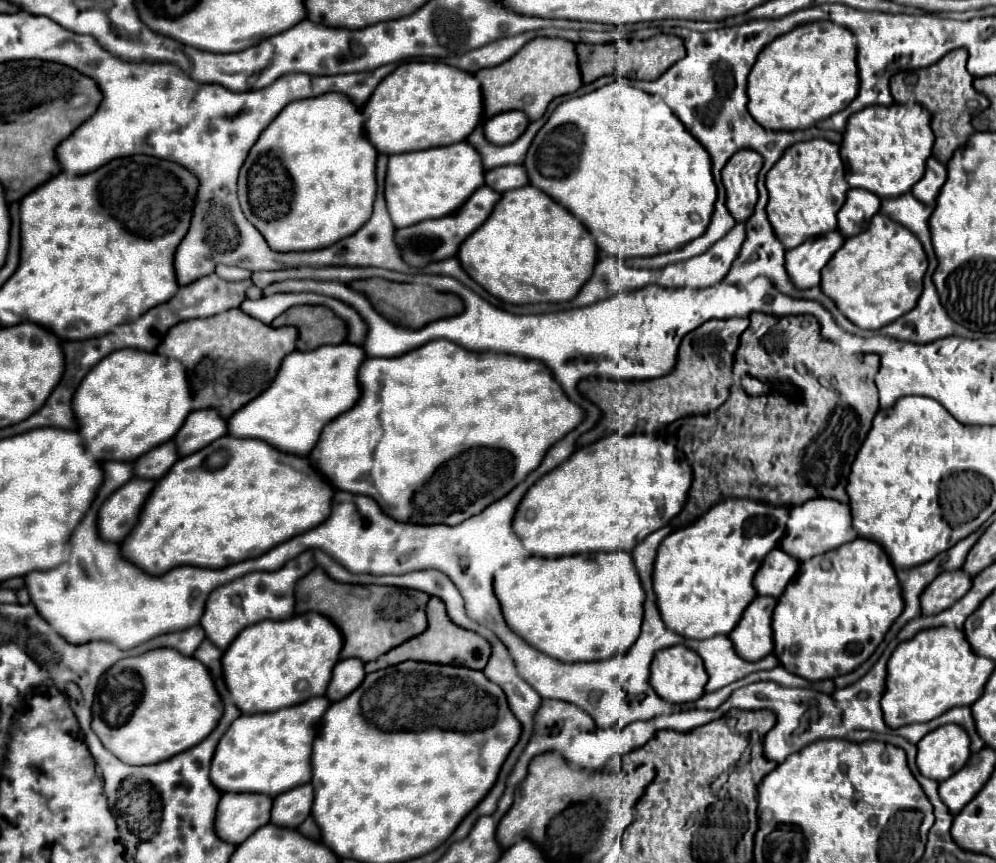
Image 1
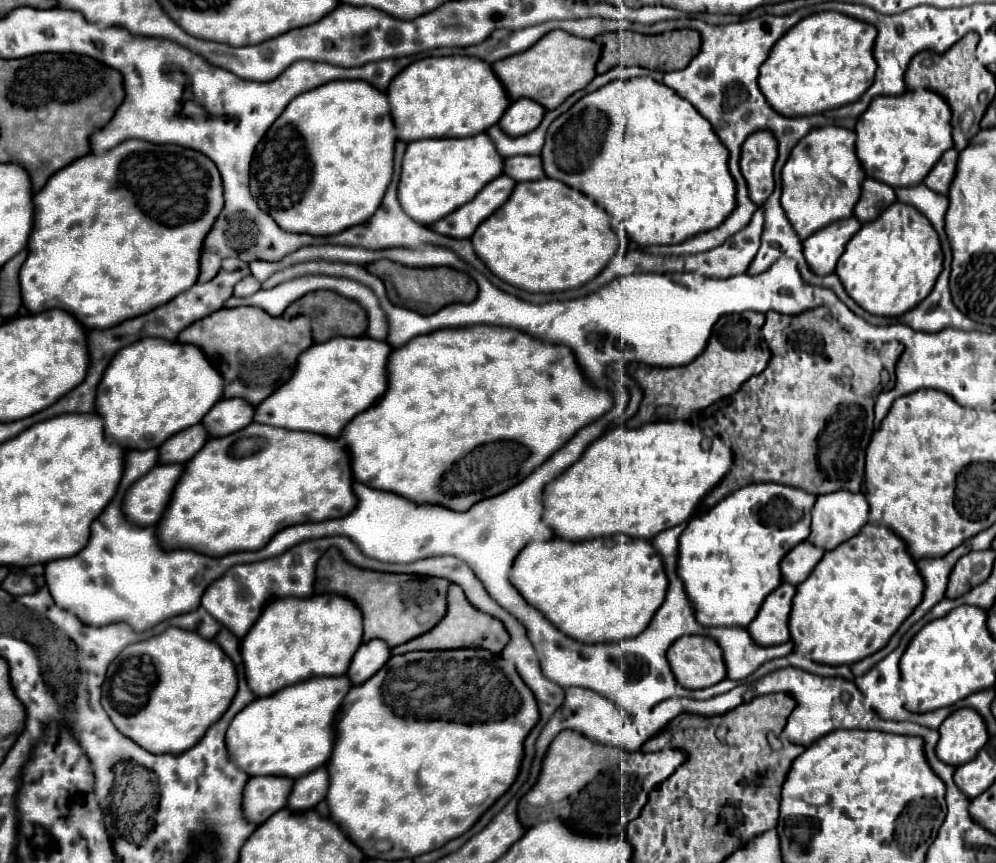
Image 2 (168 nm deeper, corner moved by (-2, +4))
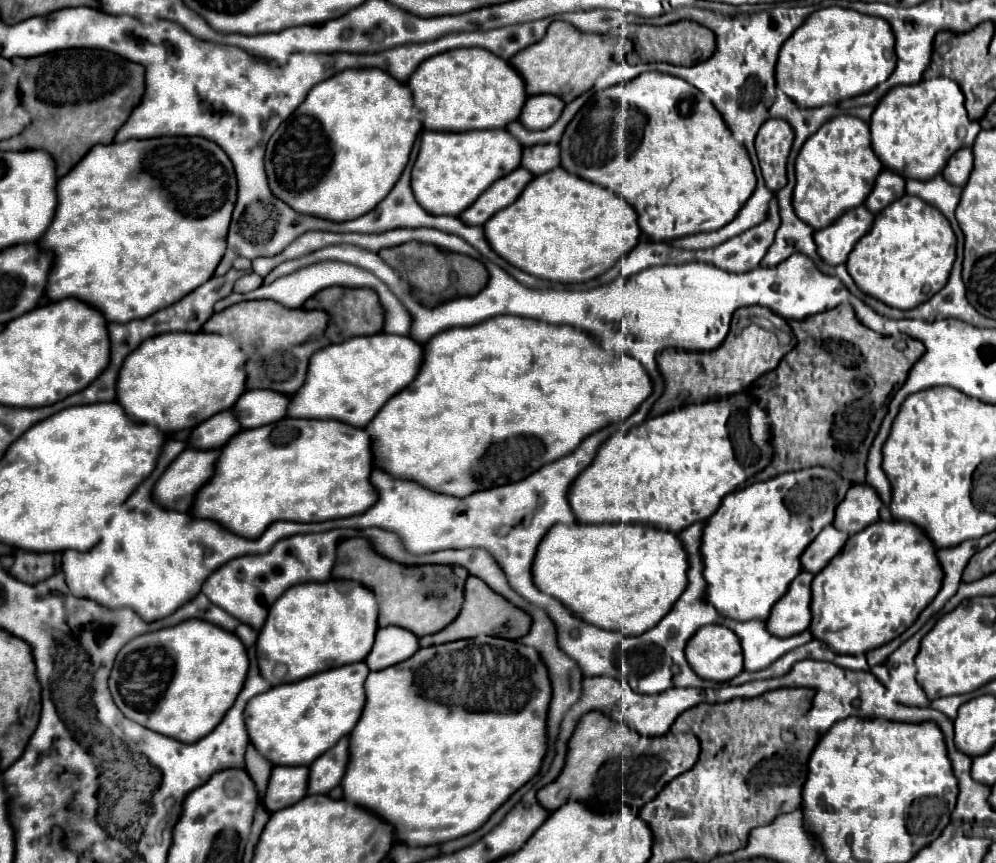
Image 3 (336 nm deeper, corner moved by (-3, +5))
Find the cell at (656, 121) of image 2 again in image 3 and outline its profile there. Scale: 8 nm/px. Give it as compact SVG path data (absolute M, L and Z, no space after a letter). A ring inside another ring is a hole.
M644 72L638 78L634 78L632 82L624 82L624 84L616 84L612 88L606 88L602 92L598 92L594 96L594 102L586 108L582 108L574 120L568 124L562 140L560 140L560 150L562 150L562 168L566 168L568 172L586 178L590 182L596 182L604 188L610 188L614 192L618 192L630 206L634 206L638 210L638 222L642 232L646 232L652 240L676 240L688 234L698 234L698 232L712 232L718 230L722 226L726 226L728 222L732 222L732 218L740 212L740 208L744 206L744 202L752 196L752 190L756 188L756 174L754 174L754 166L752 160L744 148L742 142L736 142L732 132L728 130L722 114L716 110L716 106L706 100L702 96L702 92L698 88L694 88L692 84L688 84L686 80L678 78L678 76L670 76L670 74L662 74L662 72Z

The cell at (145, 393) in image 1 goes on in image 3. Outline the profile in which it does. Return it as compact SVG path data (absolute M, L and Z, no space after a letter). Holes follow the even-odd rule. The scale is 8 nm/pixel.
M160 334L148 338L124 362L118 376L118 404L138 422L156 424L164 432L194 428L212 414L228 410L246 390L248 356L224 334Z

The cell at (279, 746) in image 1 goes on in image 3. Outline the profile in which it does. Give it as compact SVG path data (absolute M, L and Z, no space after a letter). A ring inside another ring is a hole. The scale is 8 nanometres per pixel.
M356 662L258 694L246 706L250 742L274 766L310 766L320 754L354 730L366 704L364 682L368 674L368 664Z

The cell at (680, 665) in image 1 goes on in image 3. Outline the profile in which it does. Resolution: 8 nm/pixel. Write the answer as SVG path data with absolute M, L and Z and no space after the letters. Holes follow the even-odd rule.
M720 624L700 628L686 646L692 670L712 682L728 682L744 670L744 656L738 636Z

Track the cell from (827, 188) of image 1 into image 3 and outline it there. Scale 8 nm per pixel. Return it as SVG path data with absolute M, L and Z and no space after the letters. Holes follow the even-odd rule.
M848 114L830 118L804 142L796 158L794 210L814 230L826 228L844 212L866 202L880 172L882 162L872 150L868 122Z

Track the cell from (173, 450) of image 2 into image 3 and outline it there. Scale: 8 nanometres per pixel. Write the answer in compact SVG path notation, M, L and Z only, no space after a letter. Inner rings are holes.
M230 408L220 414L214 414L206 422L202 422L194 430L194 434L190 438L190 446L202 448L202 450L222 448L224 442L228 442L228 438L232 438L232 434L238 434L238 432L240 432L240 422L234 414L234 408Z

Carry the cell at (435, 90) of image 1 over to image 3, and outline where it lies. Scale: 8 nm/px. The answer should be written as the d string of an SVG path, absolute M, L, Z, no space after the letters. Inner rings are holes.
M456 48L456 50L450 50L450 52L444 52L440 56L432 56L428 60L422 62L422 66L418 66L418 70L412 74L412 78L408 80L408 86L412 90L412 96L414 96L414 104L416 108L422 112L422 124L424 124L424 130L442 130L442 132L466 132L466 130L484 130L484 128L504 128L508 126L508 122L514 122L520 118L522 114L522 106L524 102L528 100L528 96L524 94L524 82L520 82L520 74L516 74L516 70L512 70L512 66L508 66L508 62L496 54L492 54L490 50L484 50L484 48Z

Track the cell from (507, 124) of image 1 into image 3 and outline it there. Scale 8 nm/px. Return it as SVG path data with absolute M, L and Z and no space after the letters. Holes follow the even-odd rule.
M542 94L542 96L530 96L528 102L524 104L520 122L532 130L548 128L552 122L556 122L564 110L564 102L552 94Z

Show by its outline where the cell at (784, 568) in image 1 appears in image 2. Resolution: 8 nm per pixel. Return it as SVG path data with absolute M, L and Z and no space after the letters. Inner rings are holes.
M799 543L795 545L783 559L781 563L781 573L783 573L783 583L803 583L809 573L813 571L815 563L823 557L823 551L813 547L811 543Z

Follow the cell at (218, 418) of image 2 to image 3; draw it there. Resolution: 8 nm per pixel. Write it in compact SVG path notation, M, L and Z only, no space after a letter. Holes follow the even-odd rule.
M248 390L234 404L242 428L258 428L286 416L292 396L272 394L272 390Z

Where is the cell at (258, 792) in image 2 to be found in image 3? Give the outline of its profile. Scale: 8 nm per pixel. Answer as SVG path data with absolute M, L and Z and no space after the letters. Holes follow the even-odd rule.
M276 766L266 792L266 808L270 812L296 804L306 796L308 766Z

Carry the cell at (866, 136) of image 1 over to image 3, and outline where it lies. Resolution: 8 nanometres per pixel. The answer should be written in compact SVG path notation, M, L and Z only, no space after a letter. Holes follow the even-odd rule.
M934 78L892 88L878 102L870 118L870 130L872 148L884 168L904 178L932 178L944 170L956 150L974 144L980 124L968 118L960 86L950 78Z

